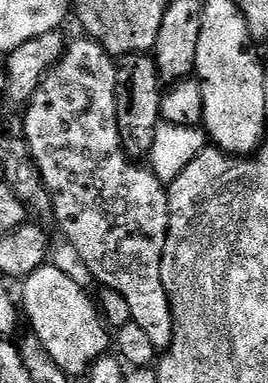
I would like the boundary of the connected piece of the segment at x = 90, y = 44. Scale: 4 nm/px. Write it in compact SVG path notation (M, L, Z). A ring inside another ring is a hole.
M79 35L79 38L68 44L63 57L56 63L50 71L44 75L42 83L37 87L37 91L31 96L31 100L25 106L27 114L23 117L23 131L21 137L27 142L28 151L31 152L32 162L40 173L40 179L44 187L51 195L53 211L58 228L63 228L63 233L67 236L69 244L75 248L77 256L83 260L83 265L92 273L99 277L103 285L108 285L121 300L127 304L127 309L131 312L130 320L135 322L138 327L149 335L149 340L157 351L166 351L170 349L171 342L175 339L173 323L175 320L171 317L171 304L167 298L167 292L161 279L161 263L163 262L163 252L167 242L167 232L169 231L169 203L167 202L167 189L159 180L157 175L146 164L136 163L127 156L121 143L121 135L117 127L117 75L119 74L119 65L116 58L112 57L91 37Z

